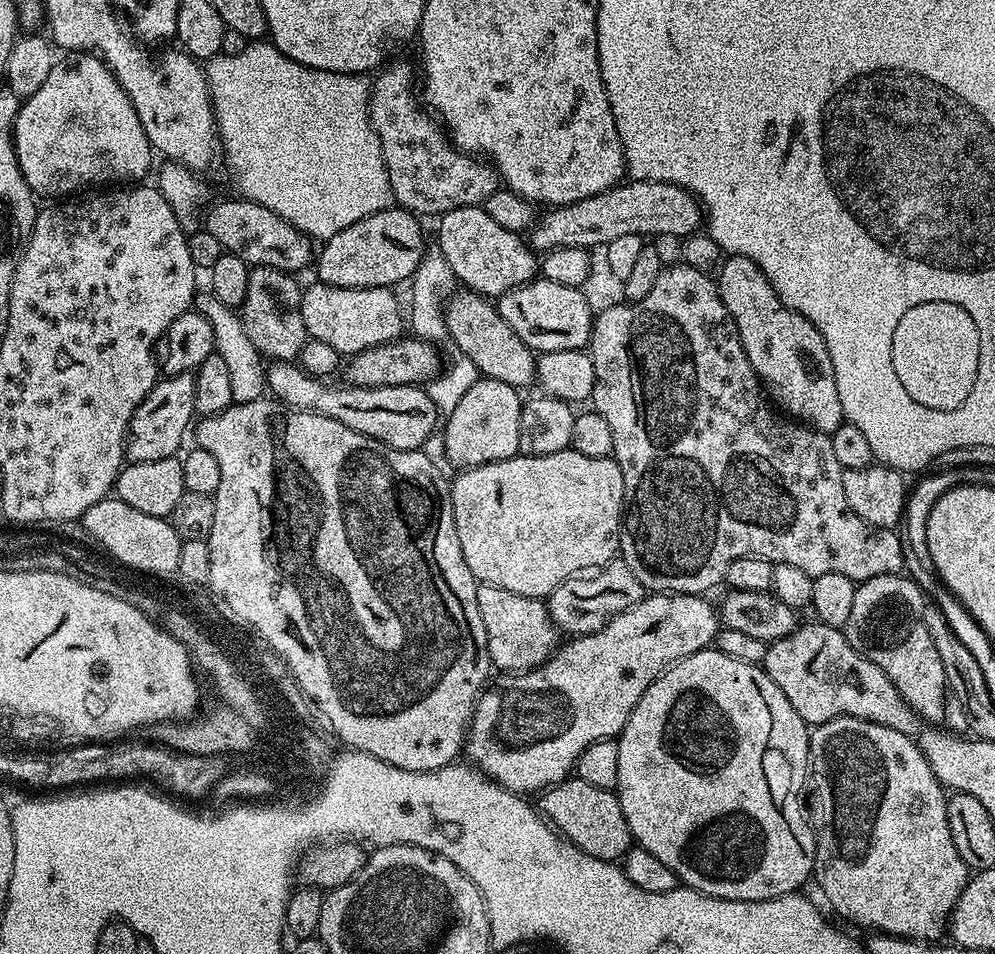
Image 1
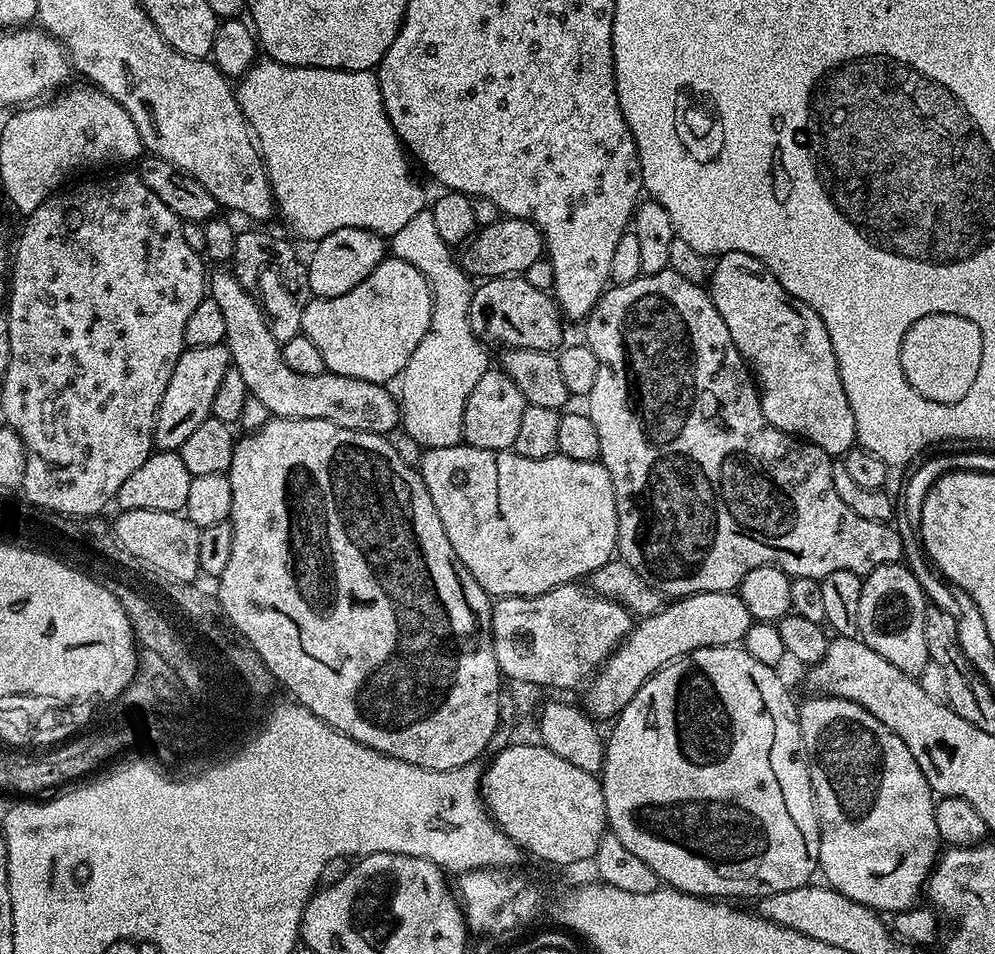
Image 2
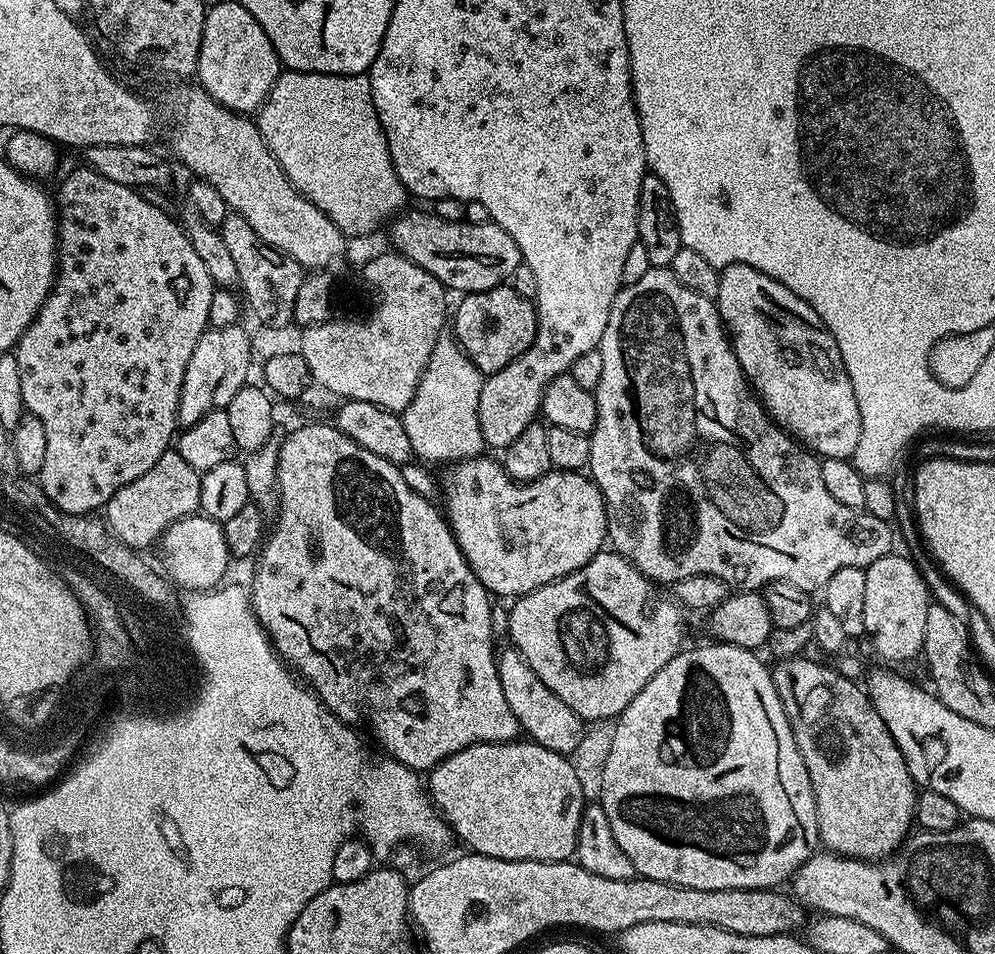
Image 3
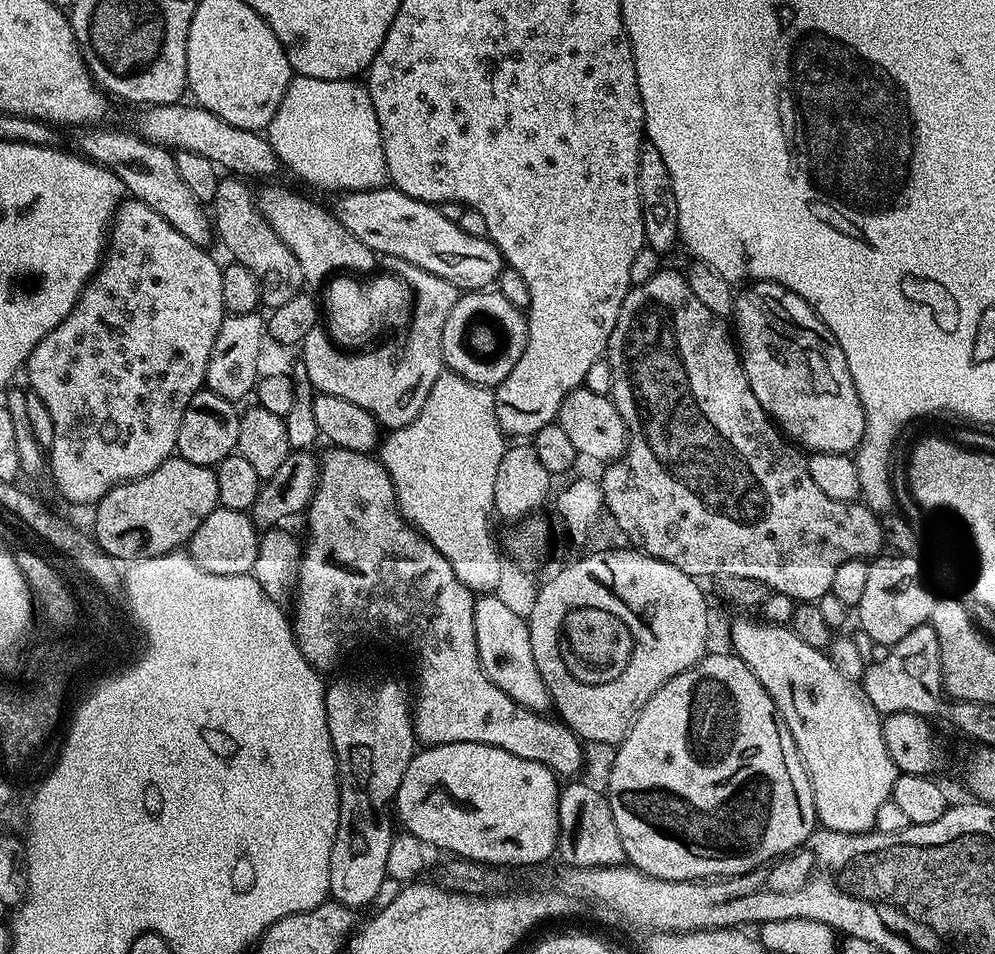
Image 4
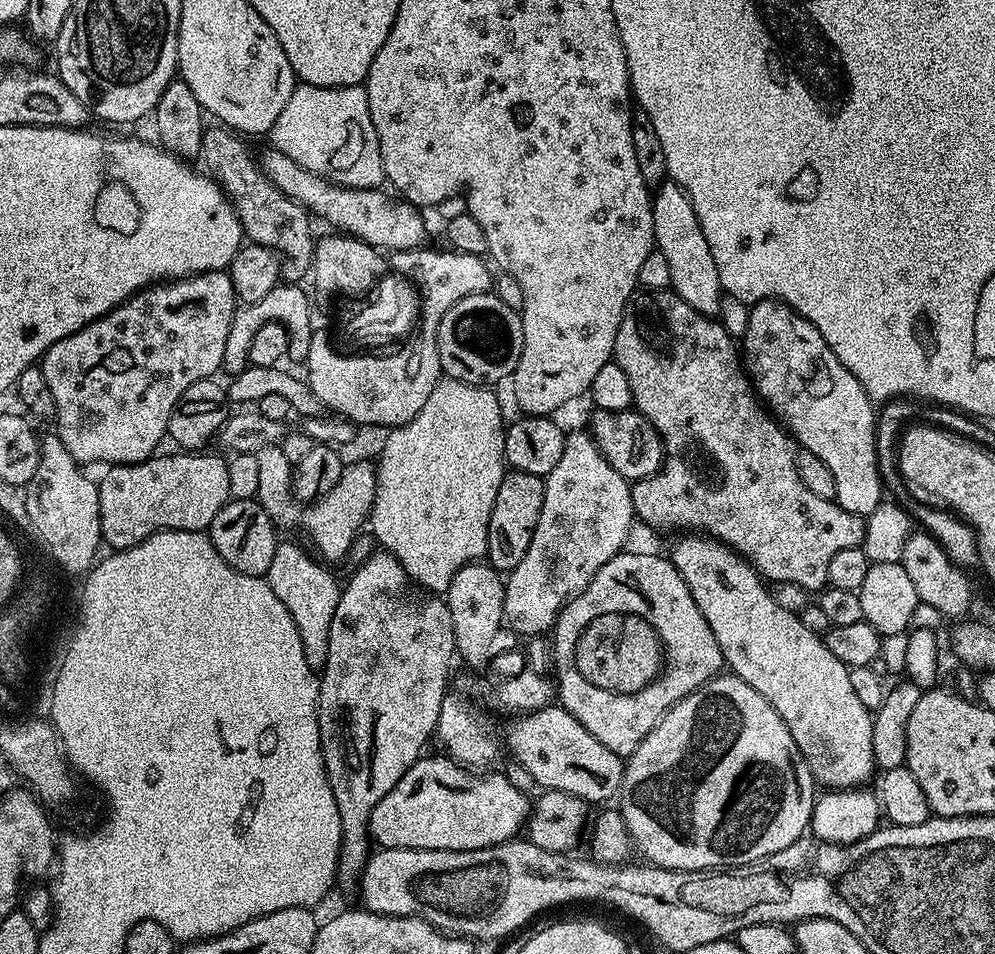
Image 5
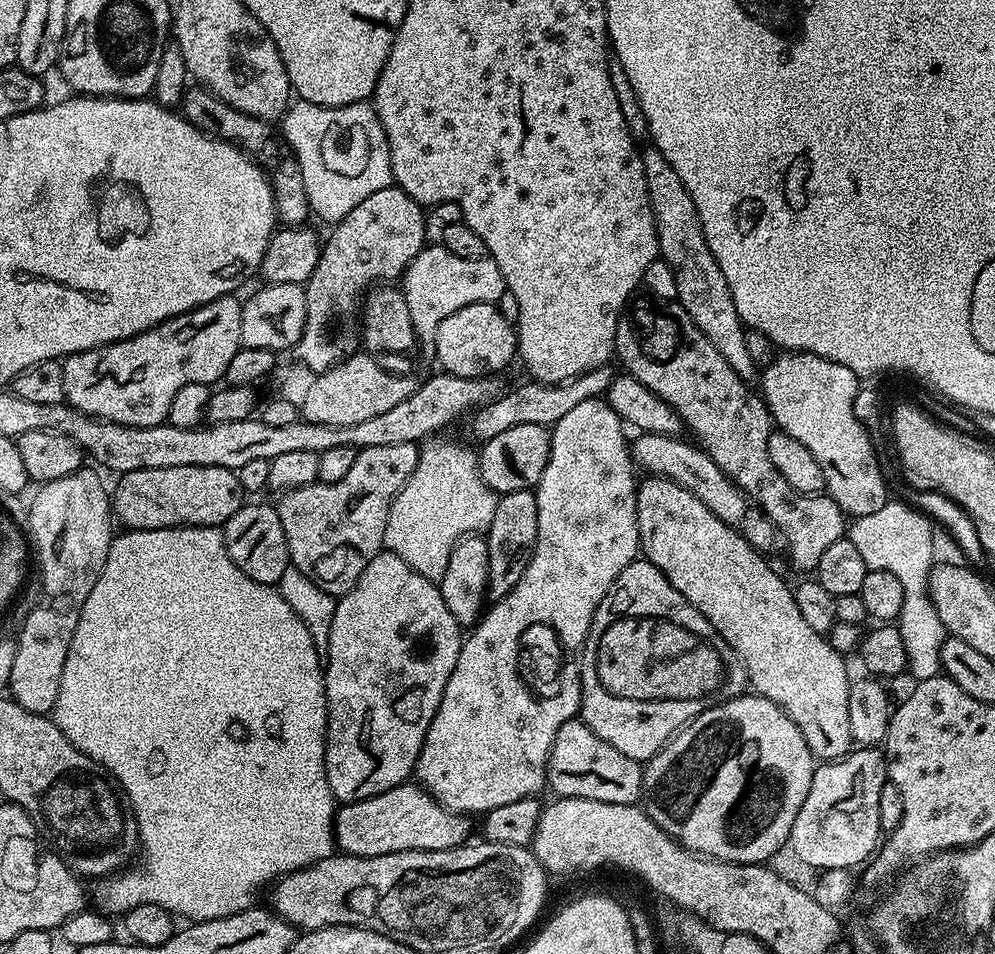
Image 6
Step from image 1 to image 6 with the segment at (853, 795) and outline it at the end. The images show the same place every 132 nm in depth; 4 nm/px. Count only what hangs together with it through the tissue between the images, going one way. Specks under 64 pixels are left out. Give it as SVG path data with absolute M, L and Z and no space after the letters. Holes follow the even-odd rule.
M653 475L644 479L639 481L636 489L636 521L638 522L638 538L643 559L649 560L655 568L662 570L662 574L674 586L674 590L678 590L678 594L682 594L682 598L686 598L686 602L693 604L706 618L706 622L710 622L710 626L714 626L718 635L736 651L736 657L744 663L744 668L748 671L749 685L759 695L774 702L790 717L794 726L798 726L802 738L806 738L806 746L812 751L813 757L817 761L827 762L847 756L849 752L853 751L854 741L850 734L850 675L848 676L848 668L844 665L845 657L830 647L827 639L821 633L815 632L802 619L802 614L798 610L798 602L790 584L788 588L787 582L764 561L767 559L757 552L754 546L750 546L750 542L746 542L746 538L742 538L742 534L738 534L730 526L726 526L726 522L722 522L722 518L718 518L710 509L702 506L702 502L698 502L698 498L694 494L690 494L690 490L678 486L674 481L667 480L664 476Z

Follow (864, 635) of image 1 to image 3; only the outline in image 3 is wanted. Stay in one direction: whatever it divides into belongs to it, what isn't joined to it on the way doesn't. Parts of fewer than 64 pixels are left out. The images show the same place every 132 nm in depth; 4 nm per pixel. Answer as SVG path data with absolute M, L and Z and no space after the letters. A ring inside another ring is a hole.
M889 554L878 558L869 568L864 569L866 574L866 626L865 633L872 635L872 644L876 652L884 660L912 660L921 655L924 650L924 635L926 634L926 610L930 603L930 593L922 574L907 555L896 556Z

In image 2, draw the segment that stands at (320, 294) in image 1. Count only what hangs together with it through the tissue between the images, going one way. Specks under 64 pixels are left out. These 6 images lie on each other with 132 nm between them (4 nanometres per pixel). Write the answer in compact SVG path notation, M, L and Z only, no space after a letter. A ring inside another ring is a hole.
M389 255L354 290L338 298L312 298L302 310L300 331L322 353L327 371L387 385L404 371L430 326L432 291L410 262Z

